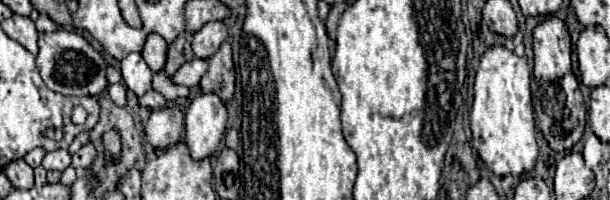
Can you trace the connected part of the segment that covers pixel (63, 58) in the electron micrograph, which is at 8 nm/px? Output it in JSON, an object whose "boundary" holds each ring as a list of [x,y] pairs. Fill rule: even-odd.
{"boundary":[[[58,29],[54,33],[40,33],[38,45],[40,45],[40,53],[36,55],[36,65],[48,89],[62,95],[96,97],[108,87],[108,79],[106,79],[108,61],[102,55],[102,51],[98,51],[86,37],[74,31]]]}

